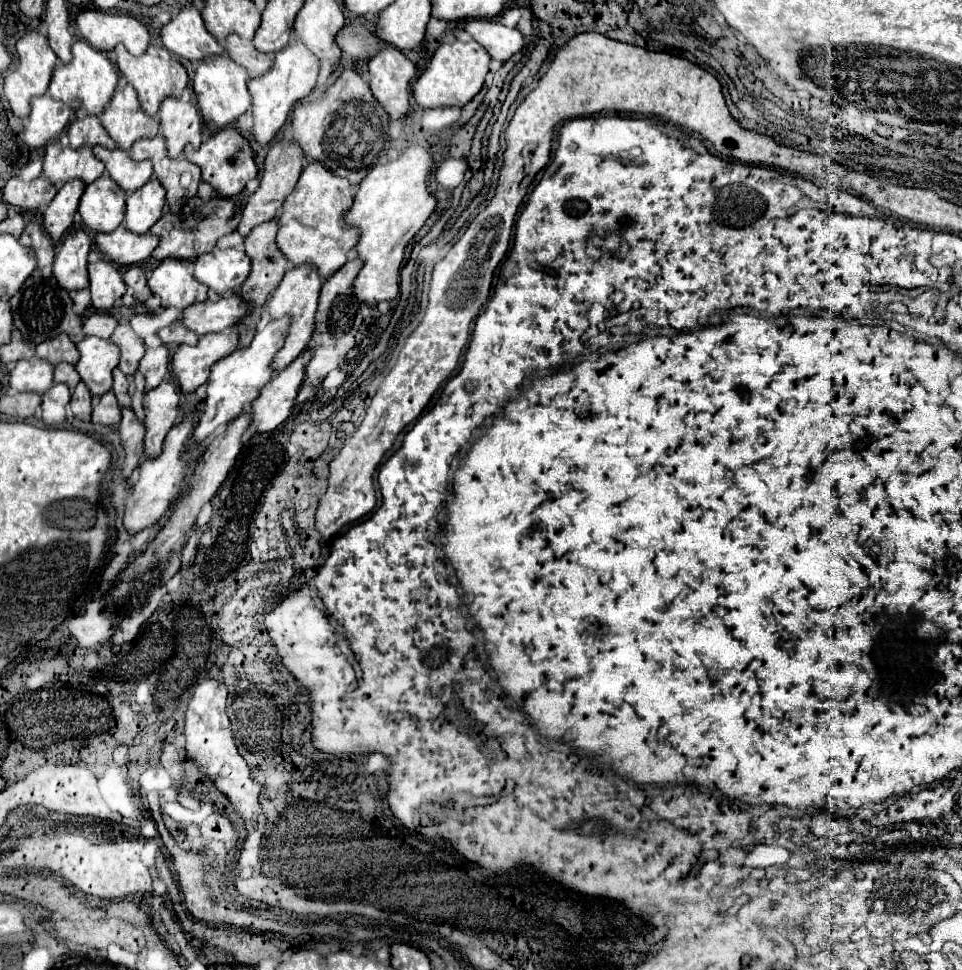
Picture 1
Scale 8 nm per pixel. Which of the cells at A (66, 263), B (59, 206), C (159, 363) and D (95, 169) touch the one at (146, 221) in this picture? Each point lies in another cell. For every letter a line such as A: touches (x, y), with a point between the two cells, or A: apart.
A: apart
B: apart
C: apart
D: apart

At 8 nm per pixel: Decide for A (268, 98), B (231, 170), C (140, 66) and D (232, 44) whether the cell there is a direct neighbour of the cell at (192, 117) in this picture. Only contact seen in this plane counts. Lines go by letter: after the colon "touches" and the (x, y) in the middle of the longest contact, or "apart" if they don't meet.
A: apart
B: touches (190, 145)
C: touches (165, 99)
D: apart

